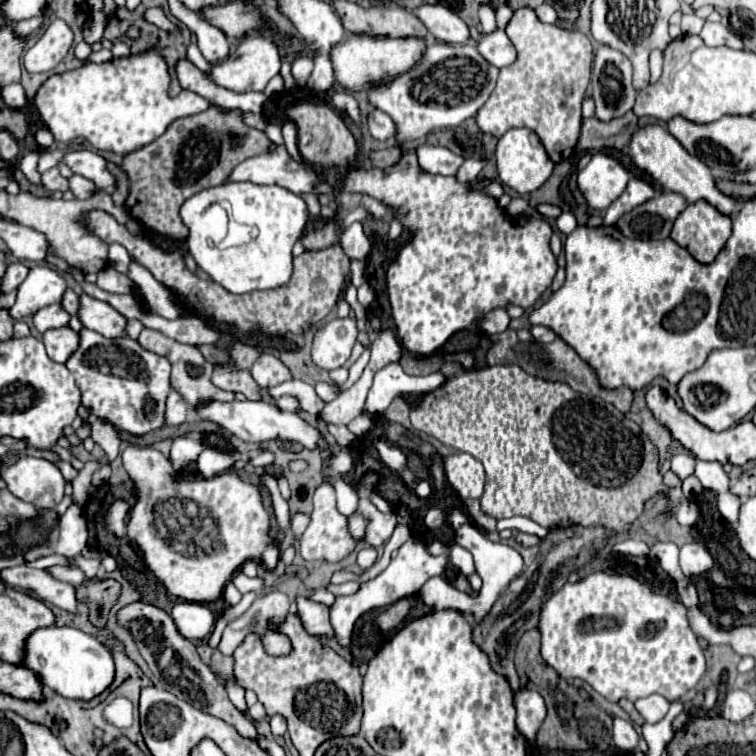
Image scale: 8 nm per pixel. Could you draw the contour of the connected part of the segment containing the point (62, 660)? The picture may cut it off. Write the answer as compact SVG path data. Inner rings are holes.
M38 628L24 644L24 666L36 672L40 682L64 698L90 700L104 692L114 680L114 660L108 648L92 634L76 628Z

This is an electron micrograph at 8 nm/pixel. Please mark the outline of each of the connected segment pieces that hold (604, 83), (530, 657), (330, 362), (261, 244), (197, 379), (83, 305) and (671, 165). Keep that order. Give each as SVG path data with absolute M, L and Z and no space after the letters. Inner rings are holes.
M604 44L594 52L592 98L596 102L596 116L604 122L624 116L634 106L636 98L630 60Z
M526 632L516 648L514 658L520 686L528 690L540 692L540 696L546 702L548 714L544 718L544 724L540 726L540 732L536 736L538 748L550 748L550 750L608 750L612 746L612 720L610 716L598 708L594 702L584 700L576 688L570 688L566 680L562 680L554 668L550 668L542 656L540 656L540 632Z
M332 318L320 326L312 338L312 362L322 370L344 366L356 342L356 318Z
M226 182L214 188L208 188L204 192L198 192L196 196L188 198L180 206L180 218L184 226L190 230L190 240L188 240L188 252L196 260L196 264L220 286L224 286L232 294L246 294L254 290L268 290L268 288L278 288L284 286L290 280L292 274L292 246L294 242L302 236L304 226L308 222L308 210L306 202L298 196L292 194L286 188L280 186L260 186L252 182ZM236 204L242 212L246 212L246 218L254 224L260 226L260 234L248 242L242 244L240 248L220 248L218 244L226 236L228 230L228 208L236 208ZM212 206L212 220L210 228L206 226L206 210Z
M144 328L138 336L138 342L150 350L150 352L156 352L156 354L162 354L170 360L172 364L172 376L170 376L170 384L176 392L180 392L192 406L196 406L200 400L222 400L222 402L230 402L234 400L234 392L224 392L222 388L216 388L212 382L210 382L210 376L212 376L212 364L202 356L202 352L196 348L196 346L186 346L186 344L180 344L156 330L150 330L150 328Z
M86 292L80 294L78 318L84 328L102 332L106 338L124 336L126 318L108 303L90 298Z
M648 124L644 128L638 128L632 138L630 138L630 156L632 156L632 162L640 168L640 170L646 170L664 190L670 190L670 192L678 192L682 194L688 202L696 202L696 198L702 198L706 200L708 204L712 204L714 208L718 208L722 214L728 214L732 216L736 212L736 200L722 194L716 186L714 186L714 178L710 174L710 168L700 162L698 158L690 156L684 146L660 124Z

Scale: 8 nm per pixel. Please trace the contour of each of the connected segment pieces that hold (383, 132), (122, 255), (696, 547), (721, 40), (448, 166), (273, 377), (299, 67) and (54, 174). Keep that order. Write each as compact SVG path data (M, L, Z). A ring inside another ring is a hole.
M372 110L370 116L366 118L366 124L370 128L370 134L376 138L376 140L386 140L386 138L394 138L396 134L396 126L392 122L392 118L380 110Z
M110 244L108 262L110 262L110 266L116 268L118 272L126 274L128 264L130 264L130 254L128 254L128 250L126 250L122 244Z
M690 542L680 548L680 568L686 576L698 576L714 568L714 558L702 542Z
M706 22L700 32L700 38L704 40L706 46L730 46L730 48L738 48L738 50L744 48L740 36L736 36L734 32L724 28L720 22Z
M418 146L418 162L420 166L430 172L430 174L444 174L444 176L454 176L458 172L458 168L462 166L464 158L450 152L448 148L442 146Z
M262 352L258 360L252 364L250 374L260 388L272 388L292 378L290 370L280 360L274 354L266 354L266 352Z
M298 58L294 64L292 64L292 76L294 76L294 82L296 86L304 86L306 80L310 78L312 74L312 68L314 68L314 62L310 58Z
M50 168L50 170L46 170L46 172L42 174L42 184L44 184L50 192L54 192L54 190L66 192L66 178L60 176L58 168Z

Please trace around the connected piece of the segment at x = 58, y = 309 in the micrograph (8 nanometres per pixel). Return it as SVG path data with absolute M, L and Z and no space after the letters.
M60 304L44 306L34 314L34 326L38 332L68 326L68 320L70 320L70 316L68 316L68 312L64 312L64 308Z

